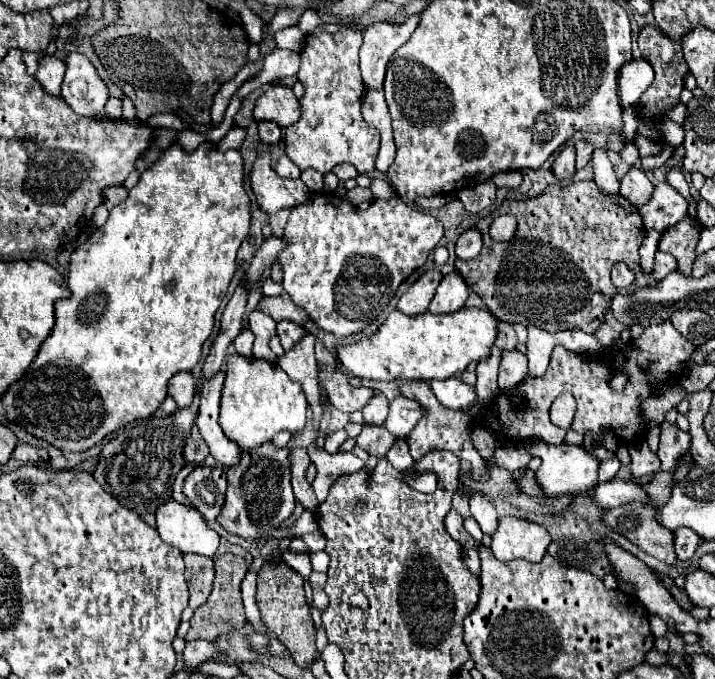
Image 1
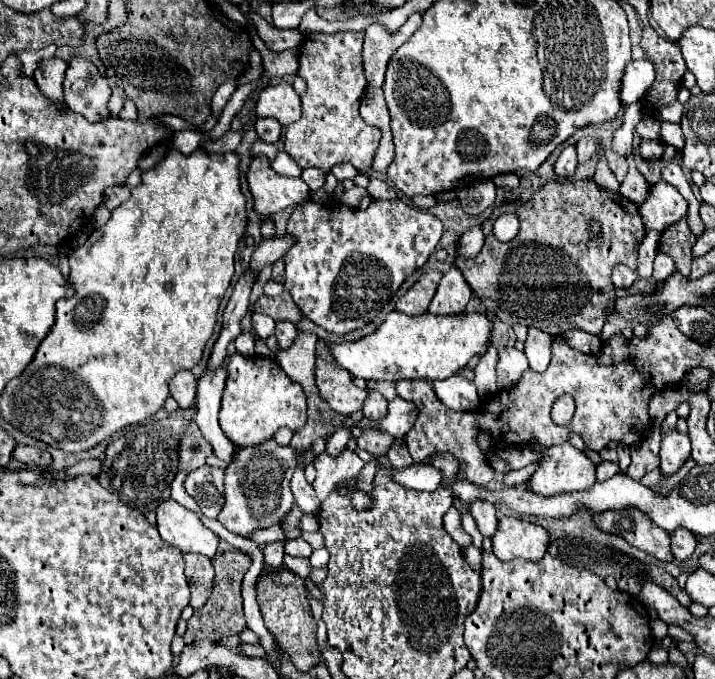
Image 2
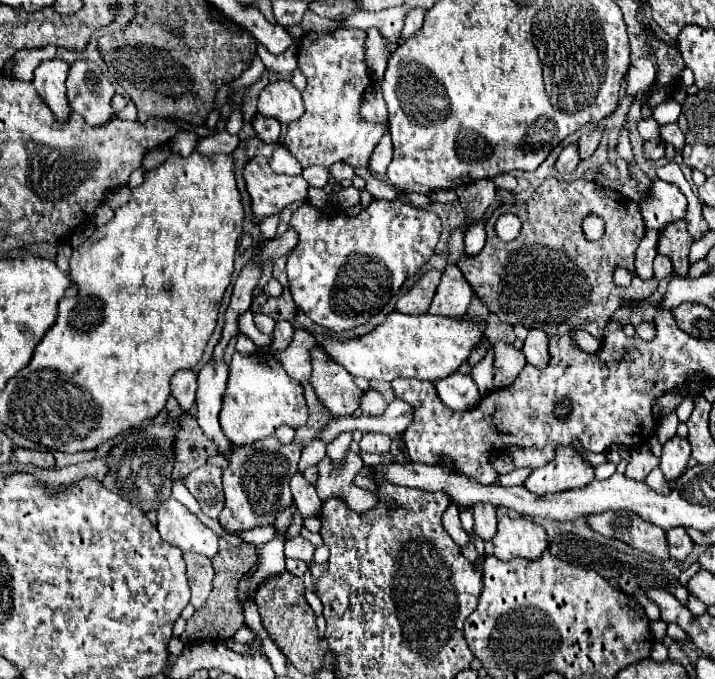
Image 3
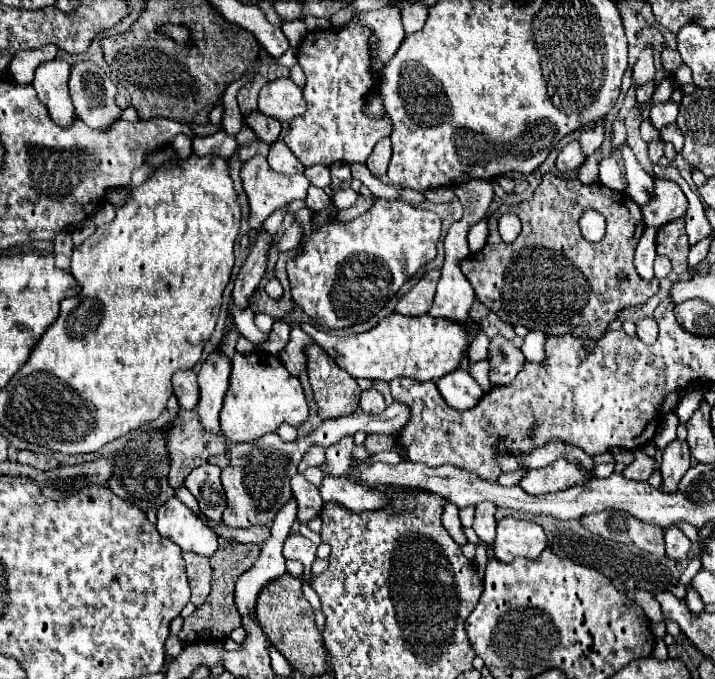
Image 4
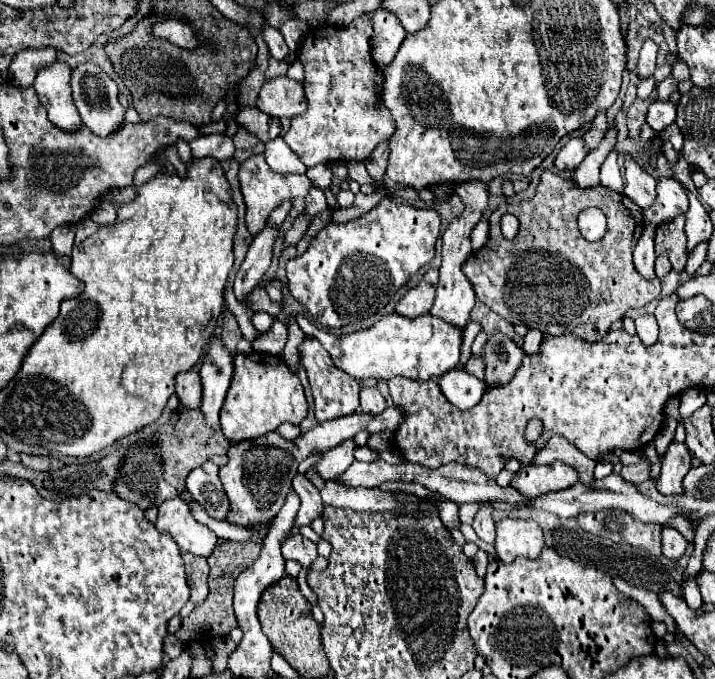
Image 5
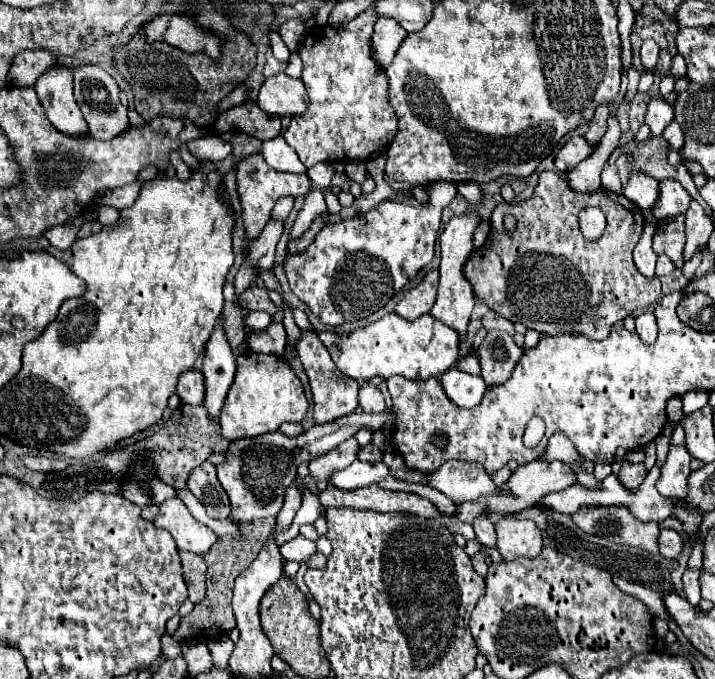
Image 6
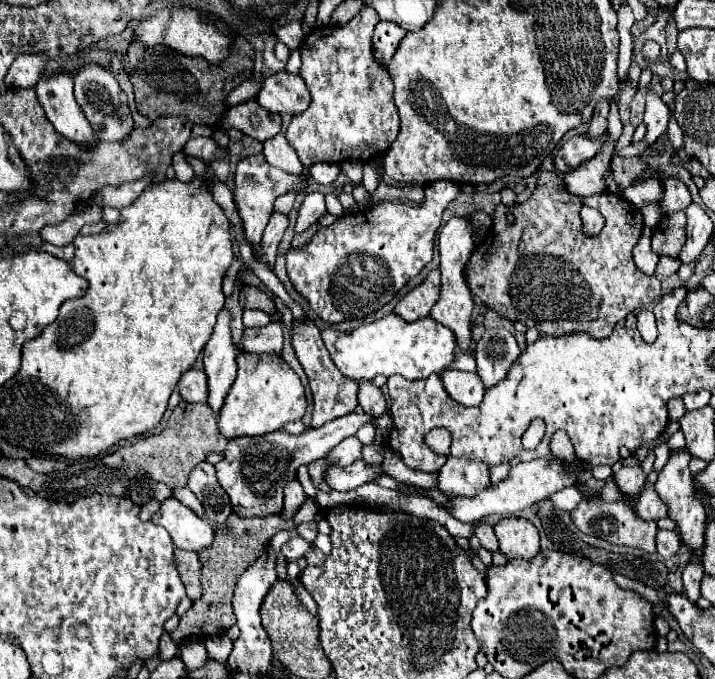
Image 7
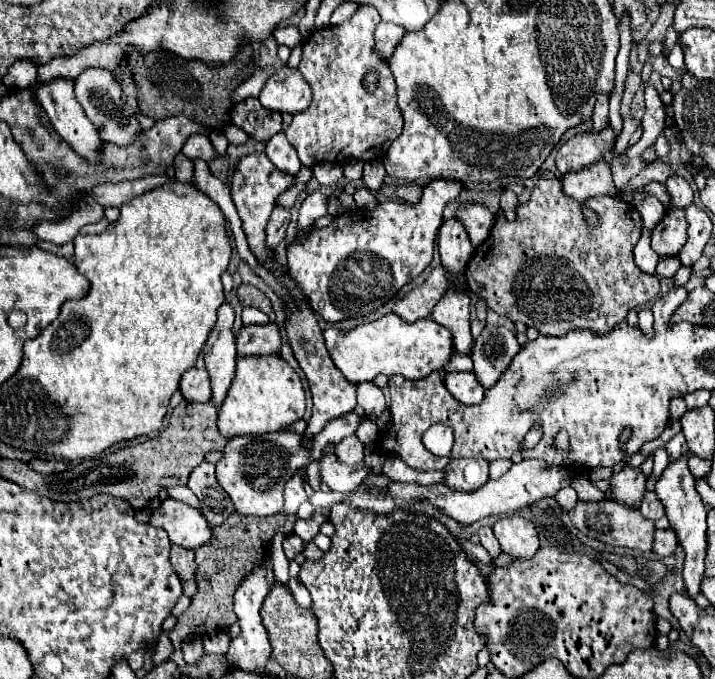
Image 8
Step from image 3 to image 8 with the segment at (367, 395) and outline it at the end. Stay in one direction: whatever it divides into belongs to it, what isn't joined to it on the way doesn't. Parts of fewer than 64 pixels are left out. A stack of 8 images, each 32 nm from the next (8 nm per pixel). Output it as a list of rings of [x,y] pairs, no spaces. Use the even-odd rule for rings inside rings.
[[[374,382],[358,384],[356,386],[356,392],[358,392],[358,404],[364,408],[366,416],[378,418],[386,410],[384,394],[382,394],[382,390]]]

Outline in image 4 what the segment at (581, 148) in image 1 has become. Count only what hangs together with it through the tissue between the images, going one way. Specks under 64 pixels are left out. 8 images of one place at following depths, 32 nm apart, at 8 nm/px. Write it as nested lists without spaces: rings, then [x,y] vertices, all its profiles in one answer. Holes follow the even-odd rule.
[[[598,118],[594,130],[588,130],[586,134],[580,134],[580,144],[582,144],[586,156],[600,148],[600,144],[602,144],[602,140],[604,140],[604,132],[606,132],[606,130],[604,130],[604,118]]]

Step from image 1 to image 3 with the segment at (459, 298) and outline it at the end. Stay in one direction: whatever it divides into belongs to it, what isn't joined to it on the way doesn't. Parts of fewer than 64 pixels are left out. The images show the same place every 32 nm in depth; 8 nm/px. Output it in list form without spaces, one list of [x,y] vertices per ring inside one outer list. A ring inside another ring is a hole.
[[[448,262],[448,266],[442,272],[442,280],[436,288],[436,296],[430,306],[430,314],[434,316],[448,316],[448,318],[462,318],[466,316],[466,310],[470,306],[474,292],[466,278],[462,276],[460,268],[454,262]]]

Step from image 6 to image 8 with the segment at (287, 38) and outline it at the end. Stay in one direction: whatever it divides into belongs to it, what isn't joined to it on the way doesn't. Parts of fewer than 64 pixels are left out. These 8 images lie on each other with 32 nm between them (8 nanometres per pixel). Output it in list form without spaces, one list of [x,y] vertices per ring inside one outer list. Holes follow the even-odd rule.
[[[286,26],[286,28],[276,28],[274,38],[278,44],[284,44],[288,48],[294,48],[296,44],[300,44],[300,32],[296,26]]]

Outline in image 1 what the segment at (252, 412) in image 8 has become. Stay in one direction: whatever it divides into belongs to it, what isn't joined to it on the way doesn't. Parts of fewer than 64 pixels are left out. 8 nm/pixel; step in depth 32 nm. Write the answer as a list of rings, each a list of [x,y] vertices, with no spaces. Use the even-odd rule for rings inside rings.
[[[237,353],[228,356],[226,382],[220,402],[220,426],[224,434],[242,450],[256,448],[274,438],[276,432],[300,432],[306,424],[308,402],[298,382],[290,382],[286,372],[263,359],[253,359]]]

